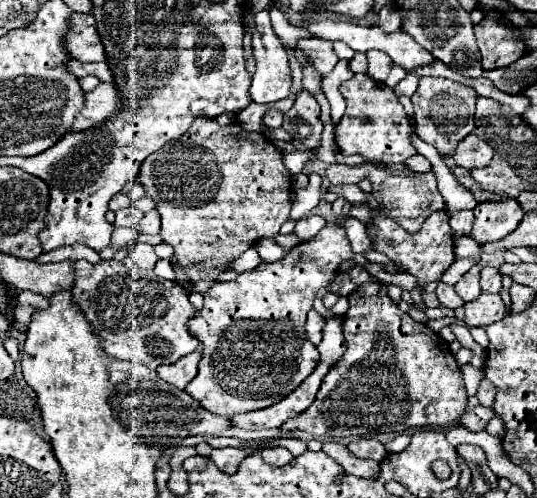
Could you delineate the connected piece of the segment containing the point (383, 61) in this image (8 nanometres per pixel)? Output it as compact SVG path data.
M367 51L365 53L367 55L367 61L369 61L369 77L373 77L375 81L385 81L387 79L387 75L389 75L389 71L391 71L391 65L393 65L393 61L391 61L391 57L389 55L385 55L385 53L381 53L381 51Z

